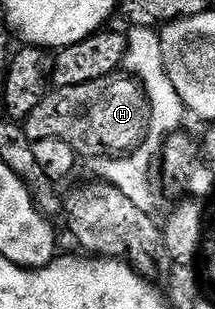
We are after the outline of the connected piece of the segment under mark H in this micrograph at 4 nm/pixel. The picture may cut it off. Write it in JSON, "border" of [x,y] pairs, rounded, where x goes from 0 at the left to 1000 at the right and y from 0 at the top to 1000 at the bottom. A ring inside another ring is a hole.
{"border":[[[605,243],[488,249],[488,294],[442,340],[405,346],[377,392],[330,372],[312,346],[312,294],[242,285],[219,294],[172,346],[102,395],[116,437],[149,463],[191,450],[302,450],[372,511],[507,505],[549,511],[614,492],[660,460],[698,385],[698,333],[665,278]],[[563,246],[563,249],[553,249]],[[395,392],[395,398],[386,398]]]}

